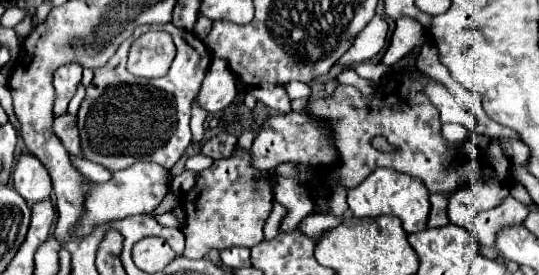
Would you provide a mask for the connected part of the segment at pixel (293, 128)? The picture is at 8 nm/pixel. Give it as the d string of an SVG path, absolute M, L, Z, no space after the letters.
M294 111L286 115L268 117L262 129L258 131L250 151L254 157L254 167L262 171L272 171L276 165L286 163L286 161L296 161L304 165L306 163L308 165L328 165L336 159L336 151L328 143L328 131L324 129L324 125L304 113L294 113Z

